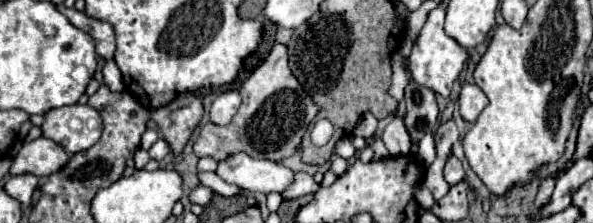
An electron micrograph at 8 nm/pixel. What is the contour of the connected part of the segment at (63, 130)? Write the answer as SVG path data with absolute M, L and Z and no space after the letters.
M68 105L50 109L44 115L42 135L60 143L68 153L86 151L102 135L102 119L94 107Z

